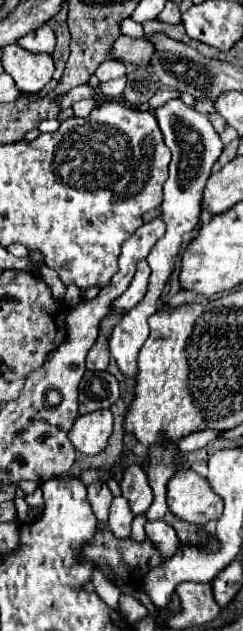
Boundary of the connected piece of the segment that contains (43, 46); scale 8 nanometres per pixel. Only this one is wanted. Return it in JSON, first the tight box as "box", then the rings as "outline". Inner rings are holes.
{"box":[18,26,56,54],"outline":[[[40,26],[38,30],[22,36],[18,42],[18,46],[30,50],[30,52],[46,52],[46,54],[52,54],[54,52],[54,44],[56,44],[56,36],[54,32],[50,30],[50,26]]]}

